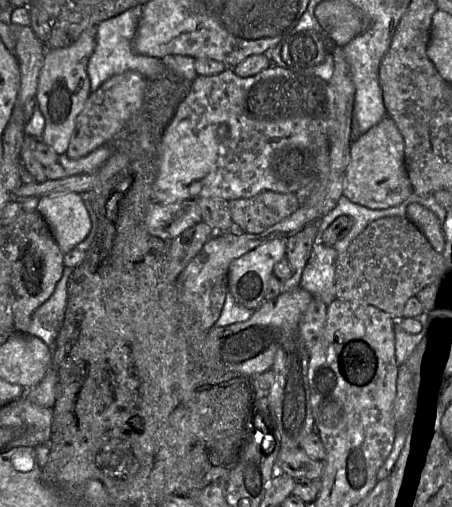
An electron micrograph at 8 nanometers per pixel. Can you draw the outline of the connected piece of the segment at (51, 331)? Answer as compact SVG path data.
M64 266L53 294L32 315L27 333L52 347L62 327L67 307L67 285L74 268Z

